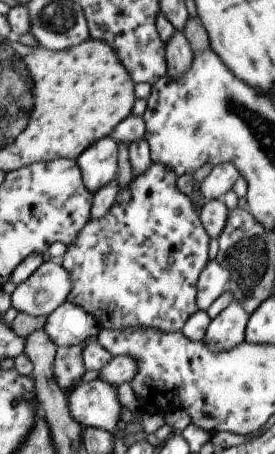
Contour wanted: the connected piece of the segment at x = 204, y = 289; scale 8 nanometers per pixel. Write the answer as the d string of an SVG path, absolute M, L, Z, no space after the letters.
M210 260L202 268L196 282L196 310L206 311L208 306L224 292L227 284L227 271L220 268L215 260Z

